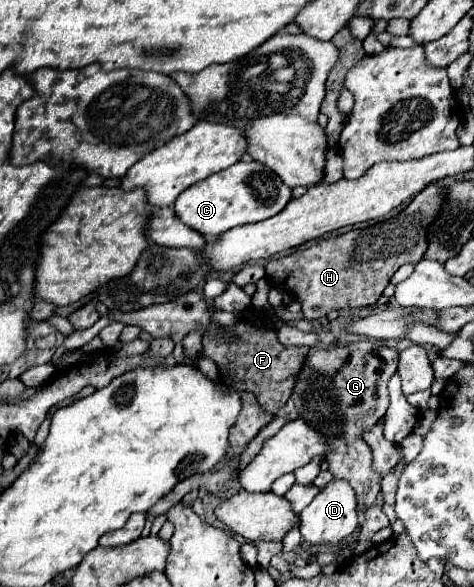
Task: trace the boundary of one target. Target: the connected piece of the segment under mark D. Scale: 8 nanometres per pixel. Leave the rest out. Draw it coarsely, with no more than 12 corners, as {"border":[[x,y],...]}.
{"border":[[332,480],[300,514],[310,546],[358,528],[354,490]]}

